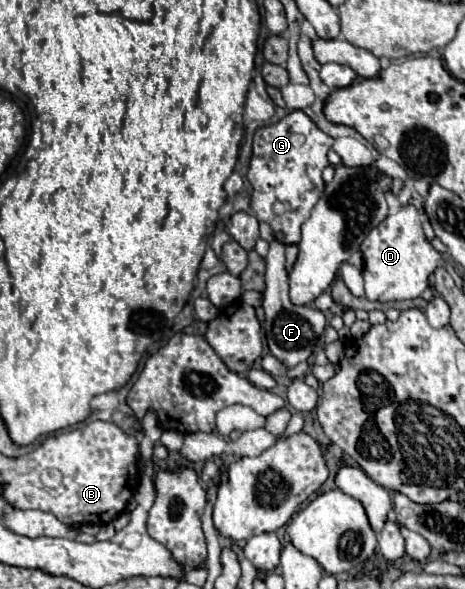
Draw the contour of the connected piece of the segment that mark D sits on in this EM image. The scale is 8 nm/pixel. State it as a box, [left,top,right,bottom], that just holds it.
[361,206,443,302]

